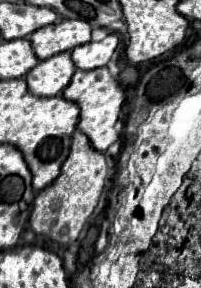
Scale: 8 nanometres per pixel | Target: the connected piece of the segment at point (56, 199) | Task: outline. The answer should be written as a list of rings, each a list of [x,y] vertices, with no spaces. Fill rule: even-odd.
[[[76,129],[72,135],[72,149],[68,159],[62,165],[60,177],[52,185],[42,189],[34,199],[32,213],[28,219],[30,229],[36,235],[46,235],[52,241],[62,245],[76,241],[88,217],[94,213],[98,205],[102,187],[106,183],[106,175],[108,175],[108,165],[106,165],[104,153],[98,153],[96,149],[92,149],[90,139],[80,129]]]

